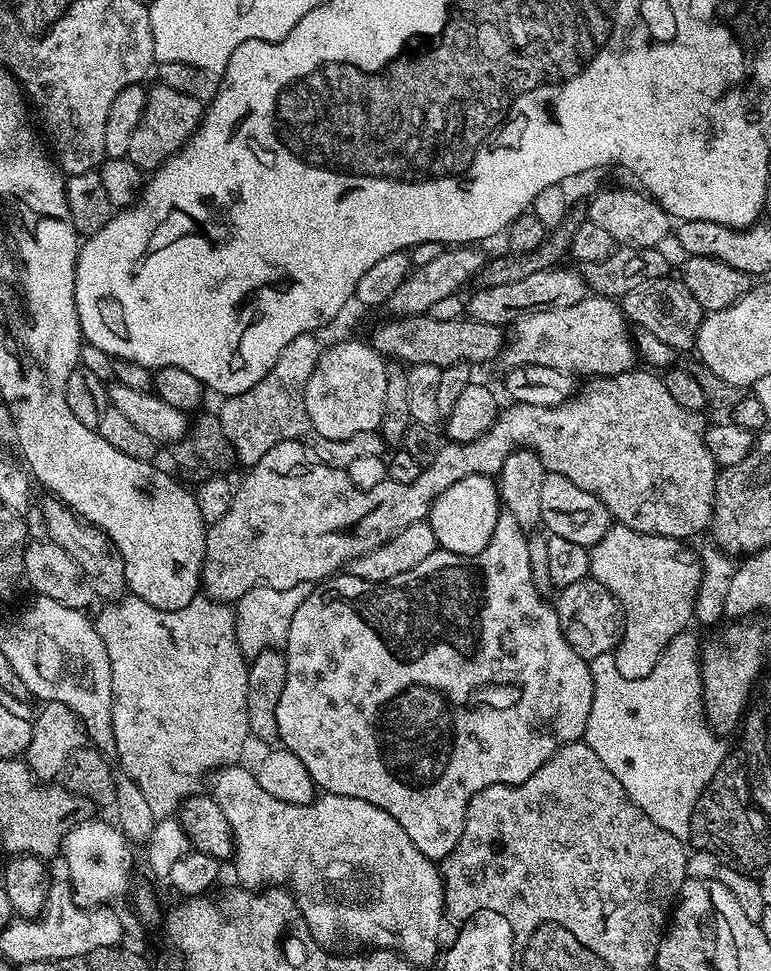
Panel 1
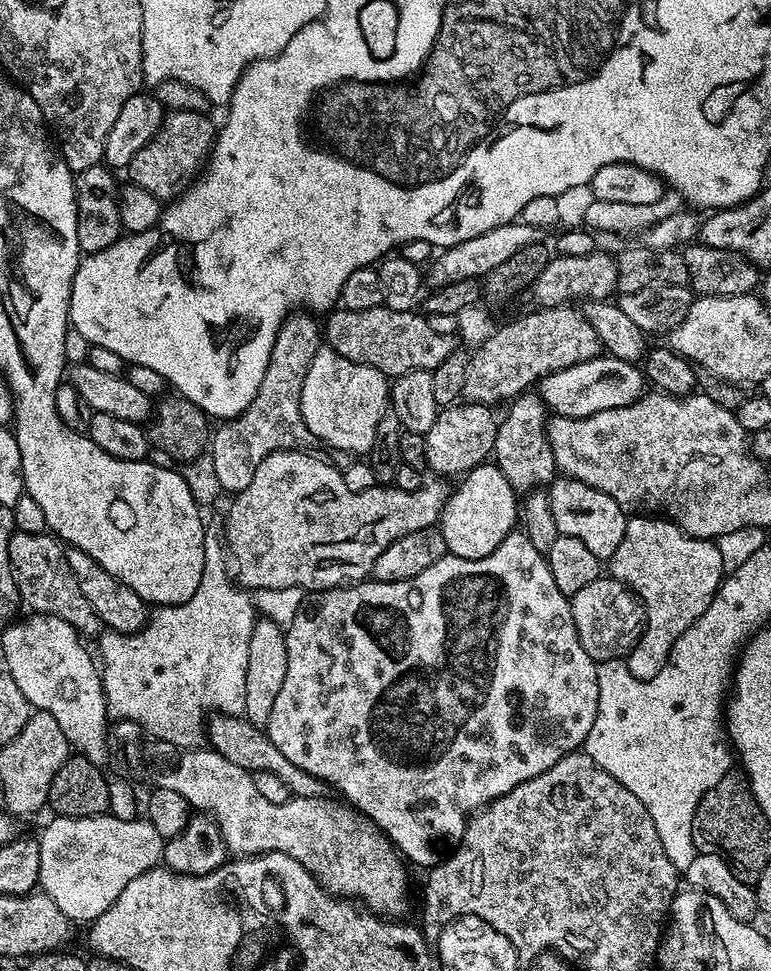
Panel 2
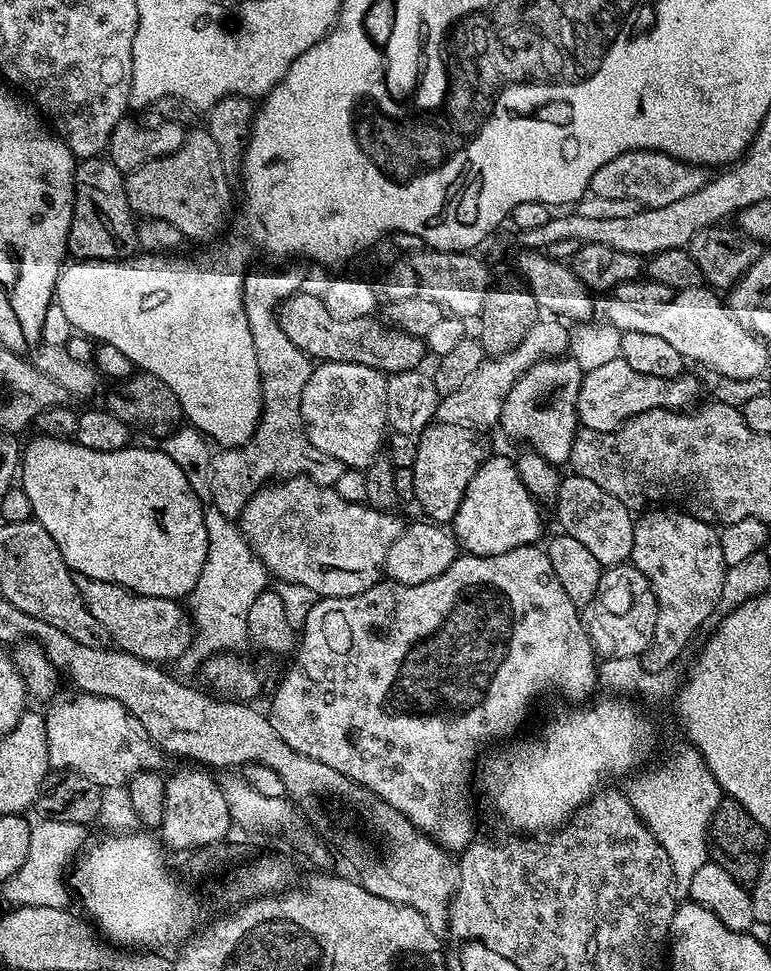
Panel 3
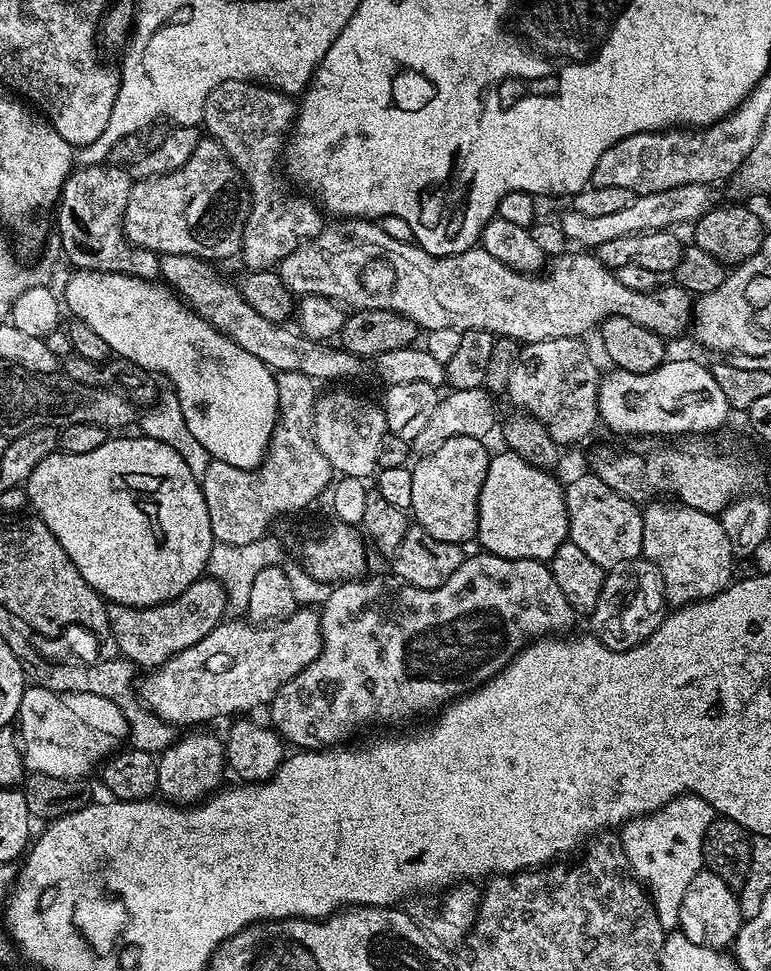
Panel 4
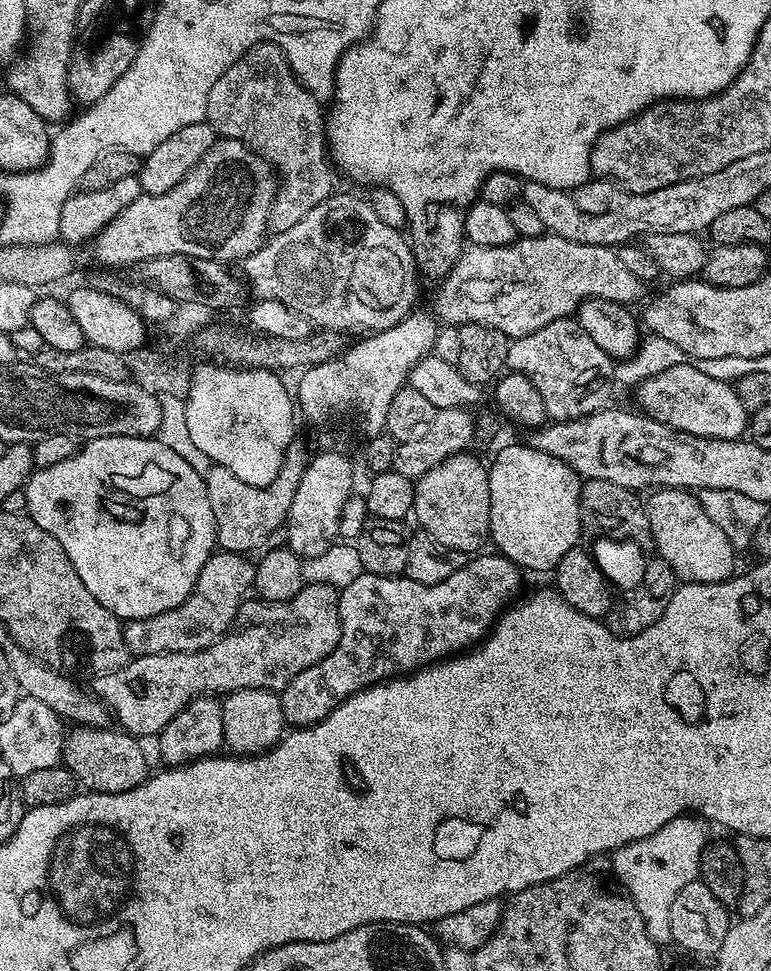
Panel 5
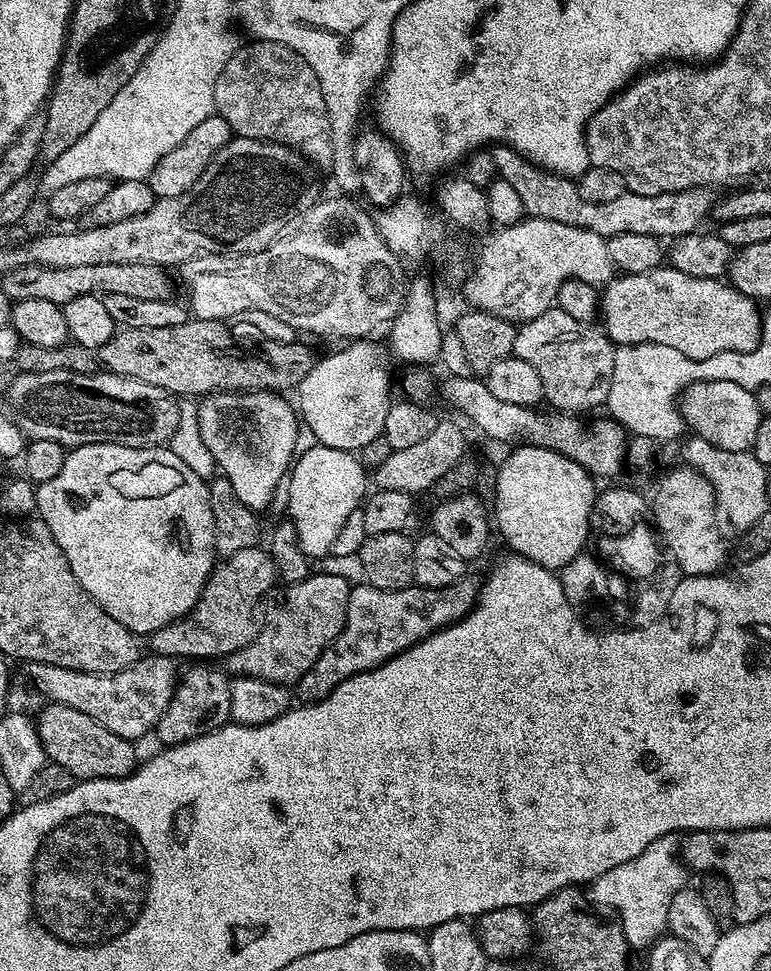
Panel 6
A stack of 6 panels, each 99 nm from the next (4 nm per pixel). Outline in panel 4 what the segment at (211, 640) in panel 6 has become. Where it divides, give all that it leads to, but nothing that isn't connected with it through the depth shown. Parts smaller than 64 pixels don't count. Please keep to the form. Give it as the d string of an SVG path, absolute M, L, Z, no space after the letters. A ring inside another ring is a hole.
M201 578L182 590L177 600L168 600L165 604L135 608L109 603L108 625L114 642L118 642L120 656L141 669L151 670L165 664L174 654L194 646L194 642L202 642L202 638L225 619L227 606L228 595L222 590L220 581Z

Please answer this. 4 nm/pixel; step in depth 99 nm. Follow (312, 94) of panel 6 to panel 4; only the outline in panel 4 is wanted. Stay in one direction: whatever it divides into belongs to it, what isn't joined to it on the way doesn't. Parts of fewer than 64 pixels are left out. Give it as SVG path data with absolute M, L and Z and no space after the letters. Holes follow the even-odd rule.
M228 79L210 92L203 107L203 129L226 150L249 191L247 222L243 226L238 253L247 271L271 269L297 246L316 237L324 225L324 216L317 203L307 195L290 196L278 176L284 137L295 123L296 104L291 100L287 93L257 81Z

